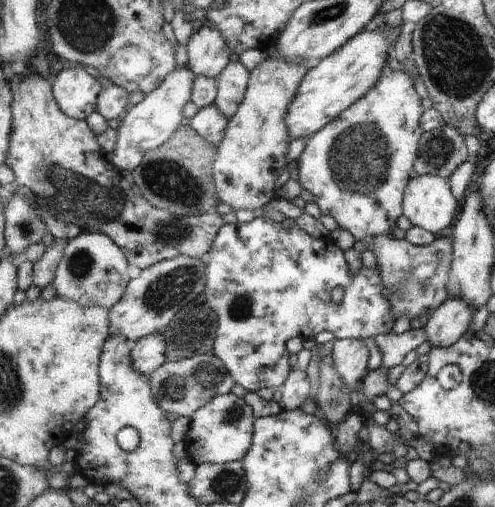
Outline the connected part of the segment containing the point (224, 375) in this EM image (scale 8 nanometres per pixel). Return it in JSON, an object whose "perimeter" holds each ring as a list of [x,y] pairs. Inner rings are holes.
{"perimeter":[[[200,354],[182,361],[167,361],[149,376],[149,380],[160,407],[172,415],[187,418],[210,403],[214,397],[231,393],[230,391],[236,383],[224,362],[215,354]]]}

